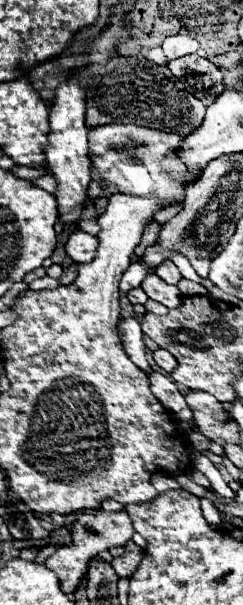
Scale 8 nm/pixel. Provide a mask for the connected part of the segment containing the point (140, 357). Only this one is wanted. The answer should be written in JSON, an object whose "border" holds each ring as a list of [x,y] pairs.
{"border":[[[135,317],[121,319],[119,321],[119,333],[121,333],[121,341],[125,345],[125,351],[129,353],[133,363],[139,365],[147,373],[153,371],[153,367],[145,359],[145,345],[143,345],[143,333],[141,333],[139,321]]]}

